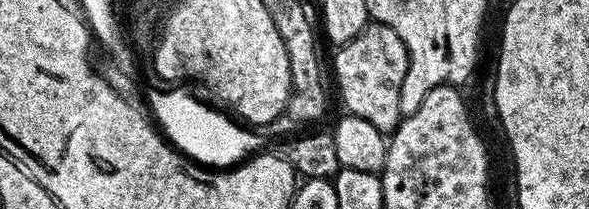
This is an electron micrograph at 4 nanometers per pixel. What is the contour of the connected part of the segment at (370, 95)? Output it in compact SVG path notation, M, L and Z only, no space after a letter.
M368 23L361 31L361 35L357 35L357 39L338 46L334 52L335 81L339 84L339 97L347 108L344 110L352 117L360 117L373 123L373 127L377 127L377 131L385 135L394 133L404 116L401 111L401 83L405 83L409 67L409 55L405 43L401 43L401 35L397 35L397 31L393 31L393 27L388 25Z

